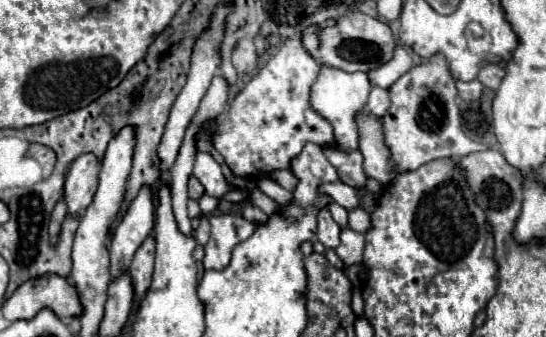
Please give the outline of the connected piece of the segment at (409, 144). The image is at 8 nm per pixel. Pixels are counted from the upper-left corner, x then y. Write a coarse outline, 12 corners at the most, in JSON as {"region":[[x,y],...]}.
{"region":[[443,55],[389,87],[397,173],[483,149],[461,129]]}

